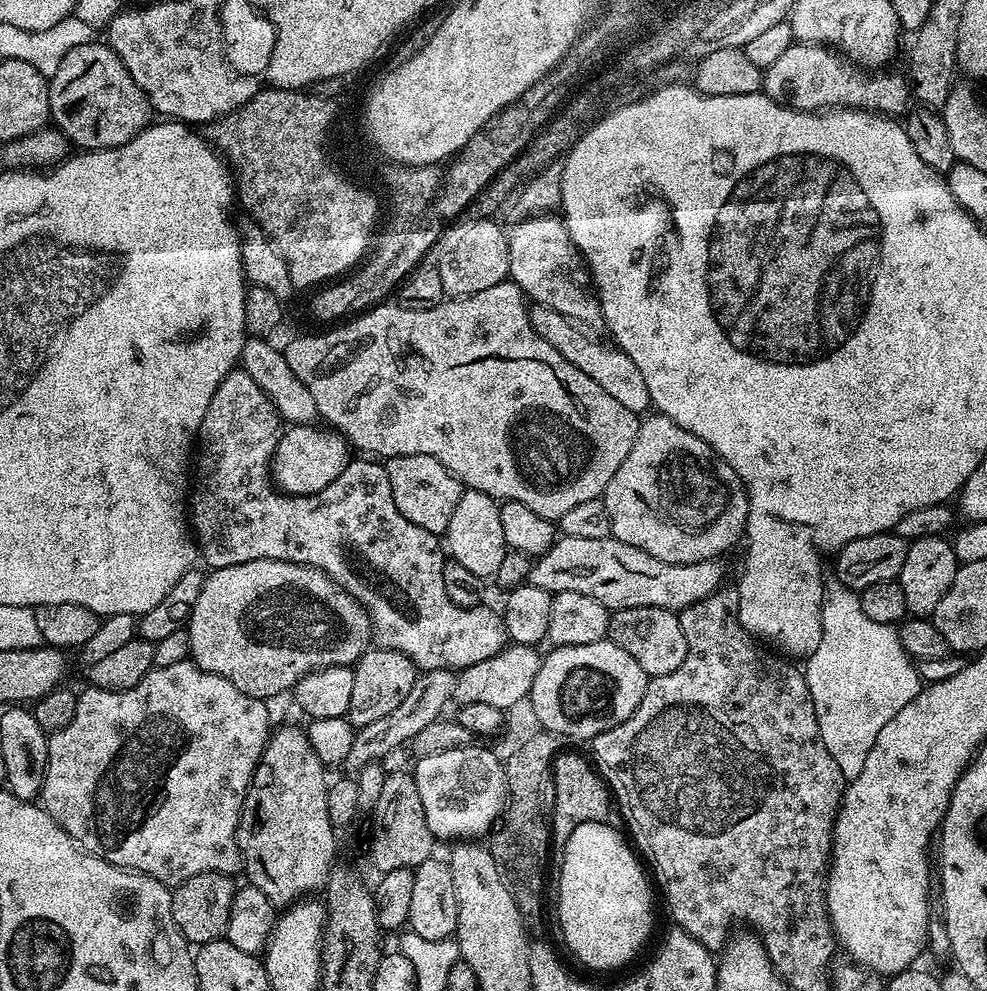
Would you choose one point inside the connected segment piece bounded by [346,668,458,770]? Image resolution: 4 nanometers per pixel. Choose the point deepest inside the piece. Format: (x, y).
(433, 689)

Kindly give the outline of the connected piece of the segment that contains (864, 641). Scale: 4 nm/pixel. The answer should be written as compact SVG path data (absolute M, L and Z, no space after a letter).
M835 578L825 579L822 642L818 642L818 650L807 657L806 664L808 689L814 702L814 714L818 718L822 742L826 742L830 758L838 762L838 770L842 770L845 781L851 782L858 778L858 774L862 774L862 766L866 766L866 754L870 754L870 746L874 746L874 738L878 738L882 726L886 726L886 722L890 722L890 718L894 718L894 714L898 714L906 702L920 693L922 681L917 665L903 649L899 631L891 624L871 620L862 611L859 595Z

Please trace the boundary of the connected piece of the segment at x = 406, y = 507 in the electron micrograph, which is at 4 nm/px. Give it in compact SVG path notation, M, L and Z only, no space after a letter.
M430 454L389 456L386 467L390 494L394 494L394 506L398 506L402 518L414 522L414 526L422 526L422 530L430 530L434 535L443 537L450 526L450 514L454 514L458 498L466 491L459 478L446 470L438 458L430 458Z

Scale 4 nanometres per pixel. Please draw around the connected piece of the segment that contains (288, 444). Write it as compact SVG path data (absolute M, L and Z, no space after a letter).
M288 426L279 433L270 465L270 480L281 493L290 496L313 496L318 494L318 490L326 490L326 486L330 486L330 482L334 482L334 478L338 478L338 474L342 474L342 470L348 467L350 463L349 445L344 437L335 431L326 431L328 432L320 434L312 426Z

